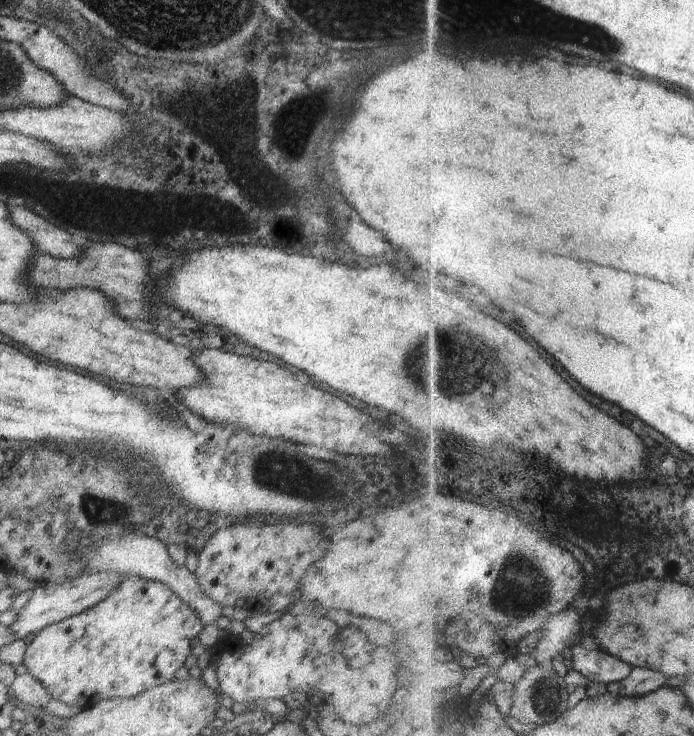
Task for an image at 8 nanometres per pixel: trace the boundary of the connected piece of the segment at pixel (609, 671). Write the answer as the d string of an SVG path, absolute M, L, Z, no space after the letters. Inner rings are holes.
M578 644L573 648L574 669L582 671L590 681L600 682L608 686L622 682L632 676L634 666L600 646L588 648Z

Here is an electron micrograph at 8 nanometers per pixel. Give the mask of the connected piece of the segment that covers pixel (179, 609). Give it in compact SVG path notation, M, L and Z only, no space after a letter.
M132 575L128 576L106 600L98 602L96 606L80 612L80 614L71 616L66 620L61 620L56 624L48 625L46 628L40 630L35 635L35 638L27 644L26 652L23 658L23 664L26 666L28 674L31 674L36 680L39 680L44 684L46 690L50 692L52 699L62 702L62 704L74 704L74 706L82 706L85 708L90 708L99 700L114 700L116 698L134 698L154 686L164 684L166 681L176 679L176 672L184 666L186 658L190 656L192 652L192 646L190 642L202 632L203 624L198 618L198 614L194 612L194 609L186 604L167 584L149 581L139 576Z

